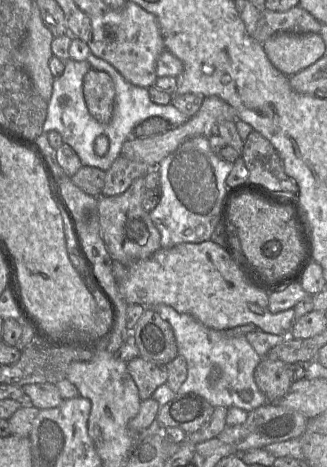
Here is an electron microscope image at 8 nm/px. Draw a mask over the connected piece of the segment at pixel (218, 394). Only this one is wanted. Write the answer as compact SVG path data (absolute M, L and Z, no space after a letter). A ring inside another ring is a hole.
M165 304L141 305L145 310L153 310L157 312L161 318L167 321L174 333L178 355L185 358L187 364L187 378L181 385L177 394L195 393L205 398L213 407L238 407L250 412L269 401L265 394L258 388L254 372L262 357L254 350L248 342L245 335L251 331L258 329L252 324L240 325L225 331L210 329L189 314L179 313L172 307ZM217 371L219 376L216 380L212 380L212 373Z

